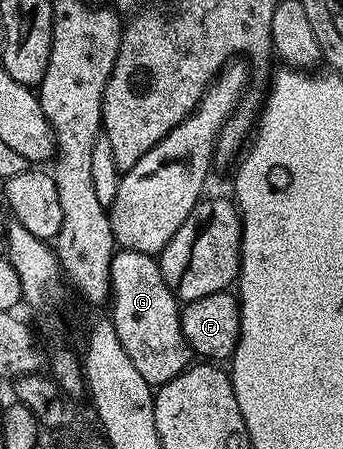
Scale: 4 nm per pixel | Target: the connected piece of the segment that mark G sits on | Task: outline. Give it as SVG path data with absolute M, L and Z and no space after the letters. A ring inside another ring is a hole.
M131 249L115 252L110 264L109 305L109 320L114 322L128 359L132 359L136 371L144 375L150 386L168 383L190 368L192 350L182 334L180 302L164 283L157 260L151 254Z

